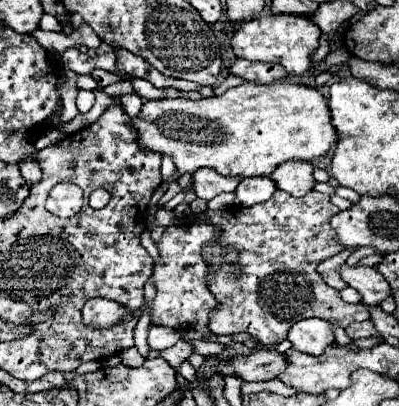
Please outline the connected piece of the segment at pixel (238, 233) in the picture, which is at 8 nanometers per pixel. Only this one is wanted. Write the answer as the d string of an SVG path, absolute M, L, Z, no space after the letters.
M276 190L270 200L250 206L250 208L226 208L222 212L208 210L198 214L196 220L210 222L222 230L220 242L222 246L206 246L204 260L210 264L210 290L218 298L220 308L210 316L210 330L214 334L252 334L262 346L272 346L286 338L290 326L304 318L326 318L328 322L338 322L340 328L346 328L350 322L368 320L370 314L364 304L348 304L340 298L340 294L326 286L326 282L318 276L318 262L342 252L342 244L338 242L336 232L330 228L330 218L338 212L334 204L330 204L330 196L312 190L302 198L294 198L282 190Z

